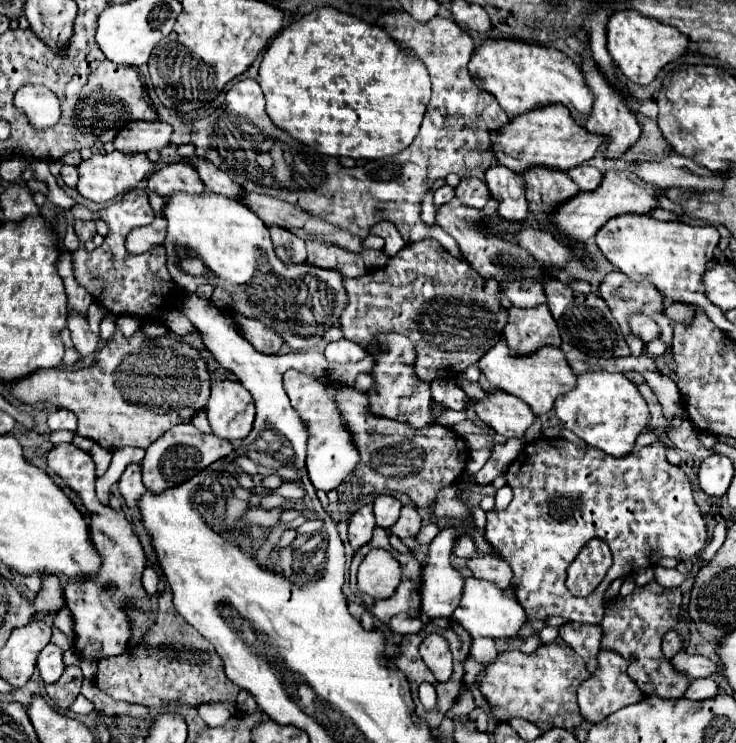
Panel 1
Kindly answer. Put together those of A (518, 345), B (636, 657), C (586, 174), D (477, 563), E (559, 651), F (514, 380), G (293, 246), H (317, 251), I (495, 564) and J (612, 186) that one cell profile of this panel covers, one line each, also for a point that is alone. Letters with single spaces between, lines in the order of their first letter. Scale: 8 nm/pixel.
A
B
C
D I
E
F
G
H
J

